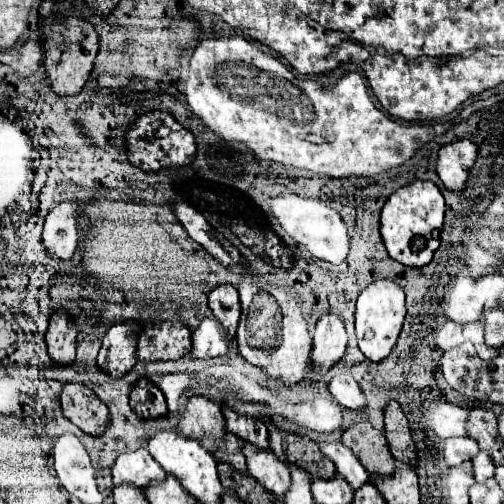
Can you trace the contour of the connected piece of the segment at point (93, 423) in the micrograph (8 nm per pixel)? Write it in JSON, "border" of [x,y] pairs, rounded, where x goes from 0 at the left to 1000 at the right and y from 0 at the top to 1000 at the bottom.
{"border":[[[129,760],[121,776],[121,812],[141,839],[177,863],[200,863],[216,835],[208,800],[200,800],[192,784],[185,784],[185,772],[165,760]]]}

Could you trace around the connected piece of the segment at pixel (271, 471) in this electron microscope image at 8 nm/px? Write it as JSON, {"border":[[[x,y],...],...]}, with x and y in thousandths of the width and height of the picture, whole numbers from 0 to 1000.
{"border":[[[486,879],[482,899],[490,907],[490,931],[494,942],[502,942],[530,974],[538,974],[546,986],[562,990],[565,974],[573,970],[573,927],[542,903],[542,895],[510,895],[498,879]]]}

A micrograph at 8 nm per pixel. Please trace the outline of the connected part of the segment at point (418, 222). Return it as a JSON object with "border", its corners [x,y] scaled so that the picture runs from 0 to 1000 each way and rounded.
{"border":[[[819,359],[815,367],[788,375],[756,415],[756,470],[768,490],[768,502],[788,522],[812,530],[847,526],[871,490],[879,427],[883,427],[883,395],[863,363]]]}

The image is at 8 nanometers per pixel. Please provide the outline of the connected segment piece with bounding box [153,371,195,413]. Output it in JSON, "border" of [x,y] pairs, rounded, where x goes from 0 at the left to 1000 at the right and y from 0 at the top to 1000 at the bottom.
{"border":[[[355,736],[355,740],[308,744],[308,748],[304,748],[304,760],[327,780],[335,815],[339,815],[339,819],[351,819],[351,815],[355,815],[359,780],[363,780],[367,772],[375,772],[387,756],[375,752],[375,740],[371,740],[371,736]]]}

